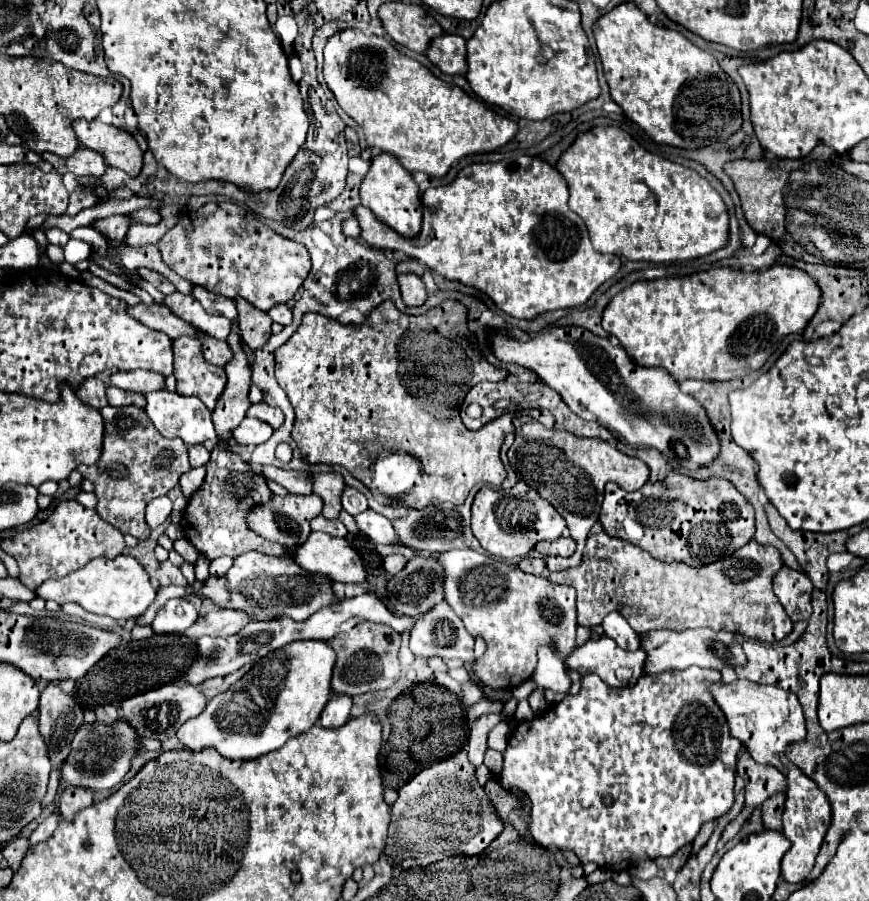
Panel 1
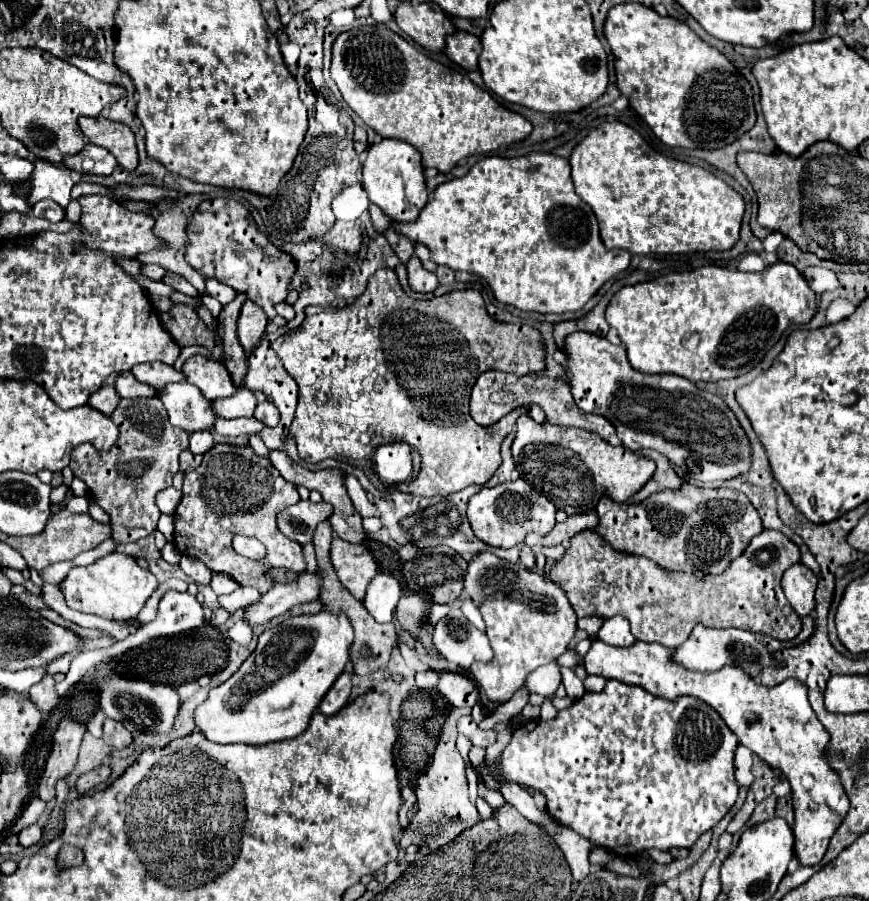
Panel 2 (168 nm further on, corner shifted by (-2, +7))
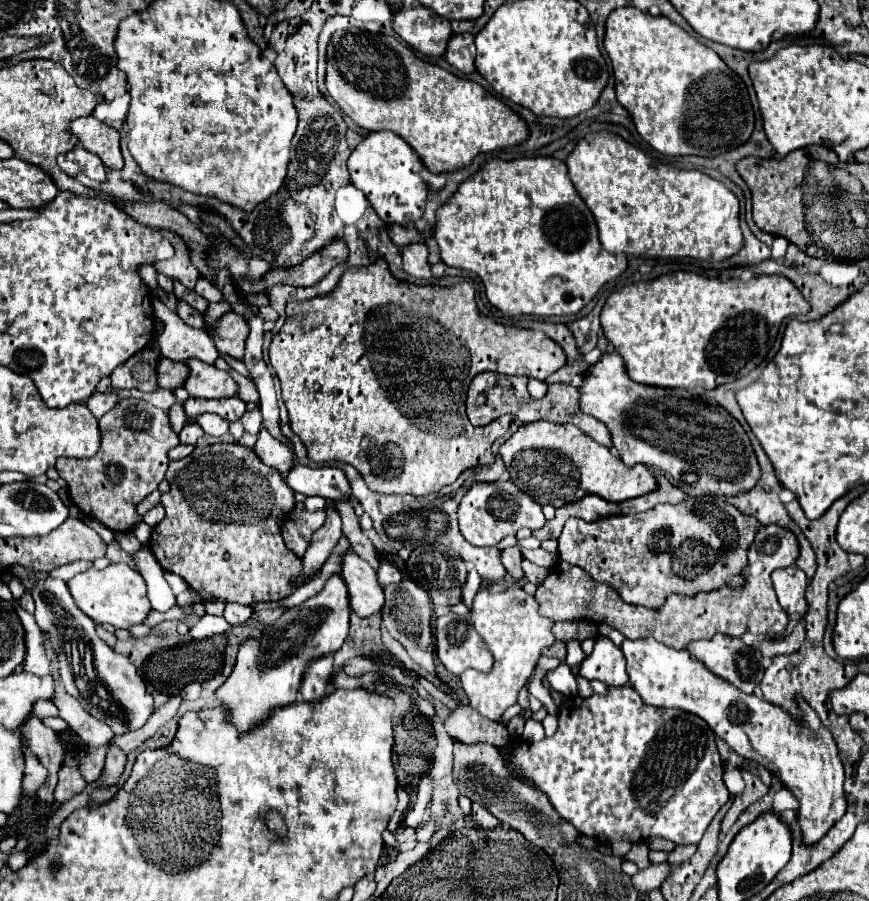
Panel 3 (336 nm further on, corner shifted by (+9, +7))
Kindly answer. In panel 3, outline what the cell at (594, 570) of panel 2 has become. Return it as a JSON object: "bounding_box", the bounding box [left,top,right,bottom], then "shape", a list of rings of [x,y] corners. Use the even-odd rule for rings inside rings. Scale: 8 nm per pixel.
{"bounding_box":[535,526,799,650],"shape":[[[763,526],[761,532],[755,536],[753,544],[749,546],[749,562],[743,568],[743,586],[723,586],[713,592],[697,592],[695,596],[681,596],[681,594],[669,594],[665,604],[661,608],[643,608],[625,602],[609,584],[595,582],[583,568],[567,564],[559,560],[553,568],[549,568],[549,576],[545,582],[539,584],[535,596],[541,604],[541,614],[559,620],[583,620],[589,618],[595,624],[609,624],[615,630],[619,630],[629,640],[639,638],[655,638],[663,642],[665,646],[671,646],[675,650],[687,648],[691,640],[709,640],[713,634],[729,634],[729,636],[743,636],[745,632],[759,634],[773,638],[777,634],[783,634],[789,618],[785,612],[781,612],[781,606],[777,604],[777,596],[773,592],[771,584],[771,572],[777,568],[793,566],[799,556],[799,544],[787,528],[781,526]]]}

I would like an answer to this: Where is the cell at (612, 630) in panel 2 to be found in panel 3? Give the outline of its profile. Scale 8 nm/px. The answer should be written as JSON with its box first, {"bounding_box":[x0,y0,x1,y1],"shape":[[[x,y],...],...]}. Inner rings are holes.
{"bounding_box":[581,636,627,684],"shape":[[[597,636],[591,656],[581,664],[581,676],[587,680],[601,680],[605,684],[627,684],[625,656],[607,636]]]}

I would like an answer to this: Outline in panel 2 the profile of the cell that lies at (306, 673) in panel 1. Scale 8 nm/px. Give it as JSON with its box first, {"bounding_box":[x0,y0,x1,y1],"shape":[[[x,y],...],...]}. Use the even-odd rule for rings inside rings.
{"bounding_box":[196,608,354,746],"shape":[[[322,608],[316,614],[292,616],[282,624],[264,630],[258,636],[256,650],[238,668],[238,672],[218,688],[212,688],[208,700],[202,706],[198,706],[196,728],[204,732],[208,740],[218,744],[242,742],[242,744],[258,746],[258,744],[270,744],[286,738],[296,738],[306,730],[324,694],[334,684],[334,680],[342,674],[348,662],[348,648],[352,644],[352,636],[354,630],[348,616],[344,616],[344,612],[334,614],[326,608]]]}

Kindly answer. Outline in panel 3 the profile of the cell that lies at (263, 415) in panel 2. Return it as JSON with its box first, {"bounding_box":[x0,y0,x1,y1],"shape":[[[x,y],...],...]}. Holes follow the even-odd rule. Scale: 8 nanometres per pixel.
{"bounding_box":[241,410,261,434],"shape":[[[251,410],[251,412],[245,412],[243,418],[241,418],[243,426],[245,426],[245,432],[249,434],[257,434],[261,430],[261,412],[259,410]]]}

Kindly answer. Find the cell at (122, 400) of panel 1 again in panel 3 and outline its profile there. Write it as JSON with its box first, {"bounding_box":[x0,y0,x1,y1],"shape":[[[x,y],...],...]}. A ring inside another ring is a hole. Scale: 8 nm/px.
{"bounding_box":[111,342,159,392],"shape":[[[155,342],[153,348],[141,350],[137,356],[129,358],[125,364],[117,366],[113,370],[111,378],[111,390],[131,390],[131,388],[141,388],[143,392],[153,392],[157,390],[157,356],[159,356],[159,346]]]}

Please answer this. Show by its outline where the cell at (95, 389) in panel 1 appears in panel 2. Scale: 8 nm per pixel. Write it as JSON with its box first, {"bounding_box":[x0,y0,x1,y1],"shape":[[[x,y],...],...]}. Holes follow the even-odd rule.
{"bounding_box":[88,386,120,416],"shape":[[[102,386],[98,392],[92,394],[92,398],[88,400],[88,404],[96,410],[100,410],[106,416],[112,416],[112,412],[116,410],[120,402],[120,394],[112,388],[112,386]]]}

